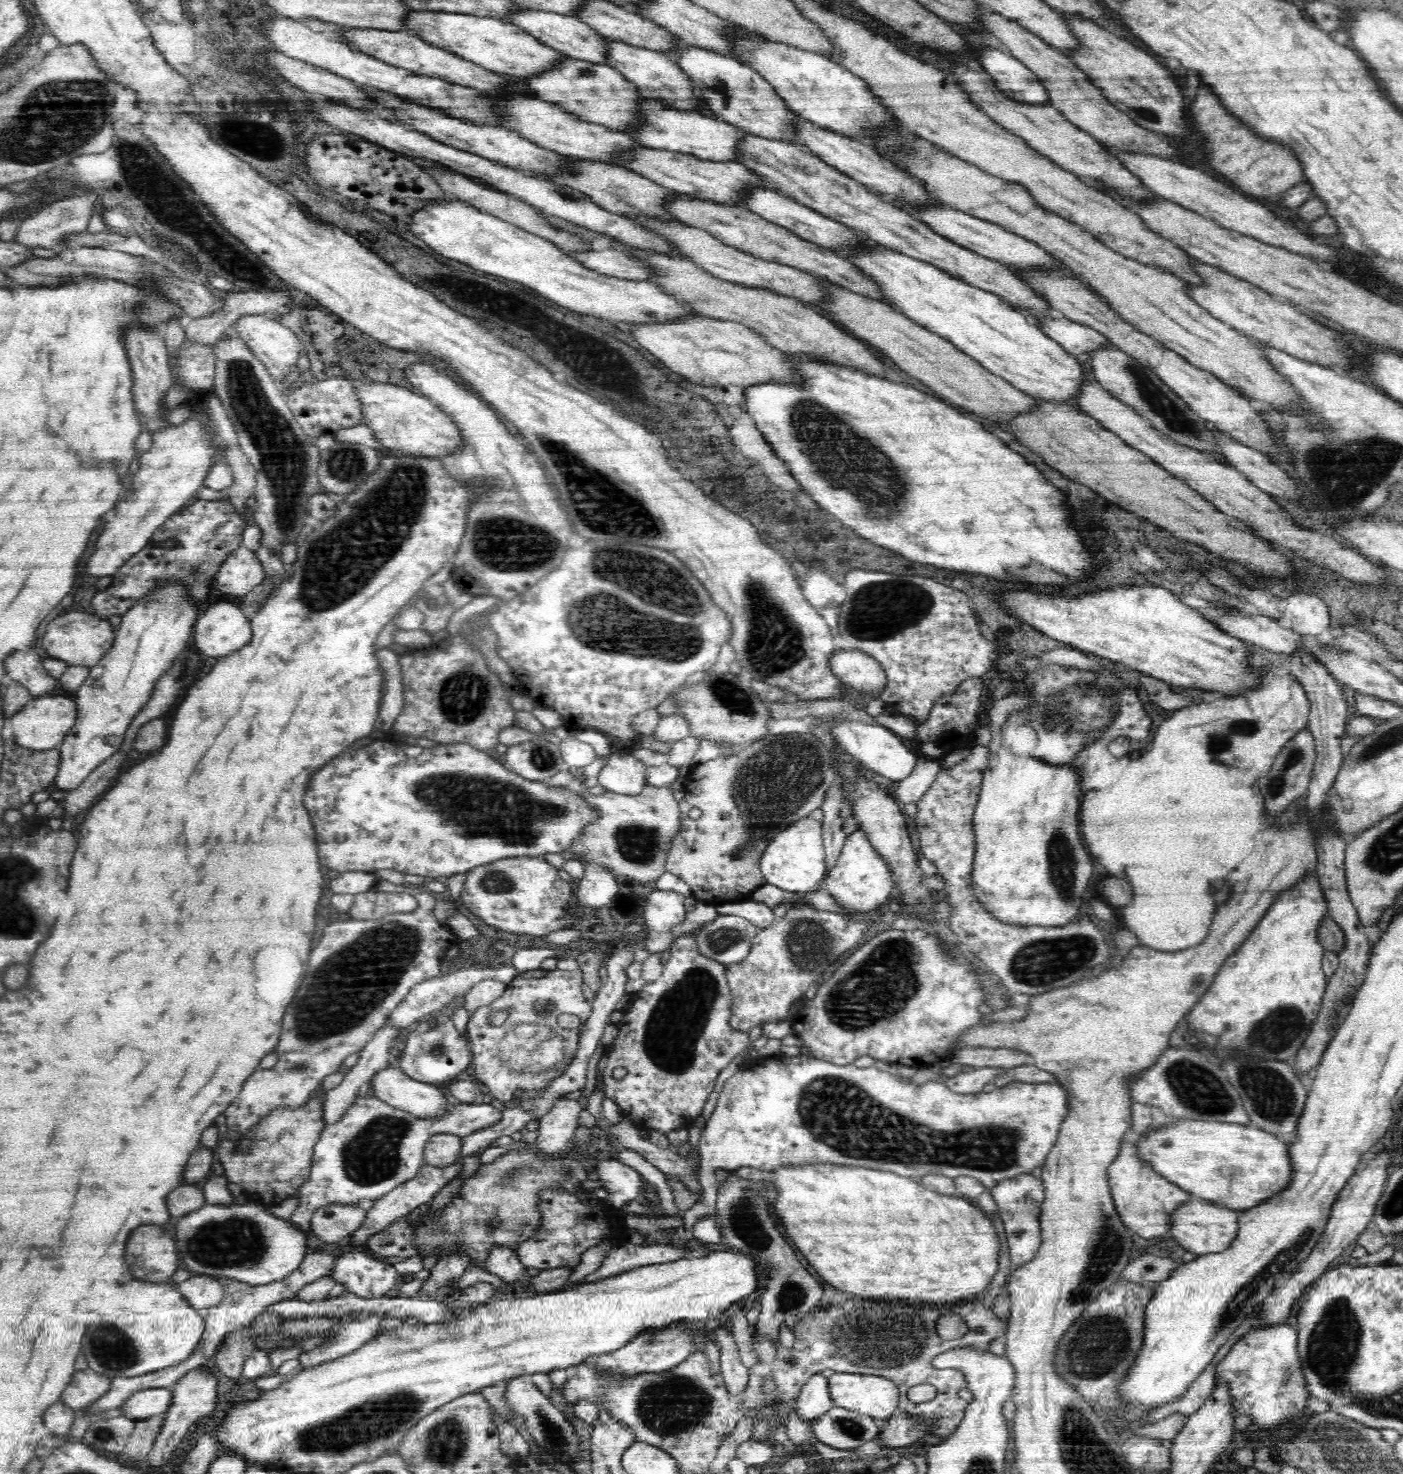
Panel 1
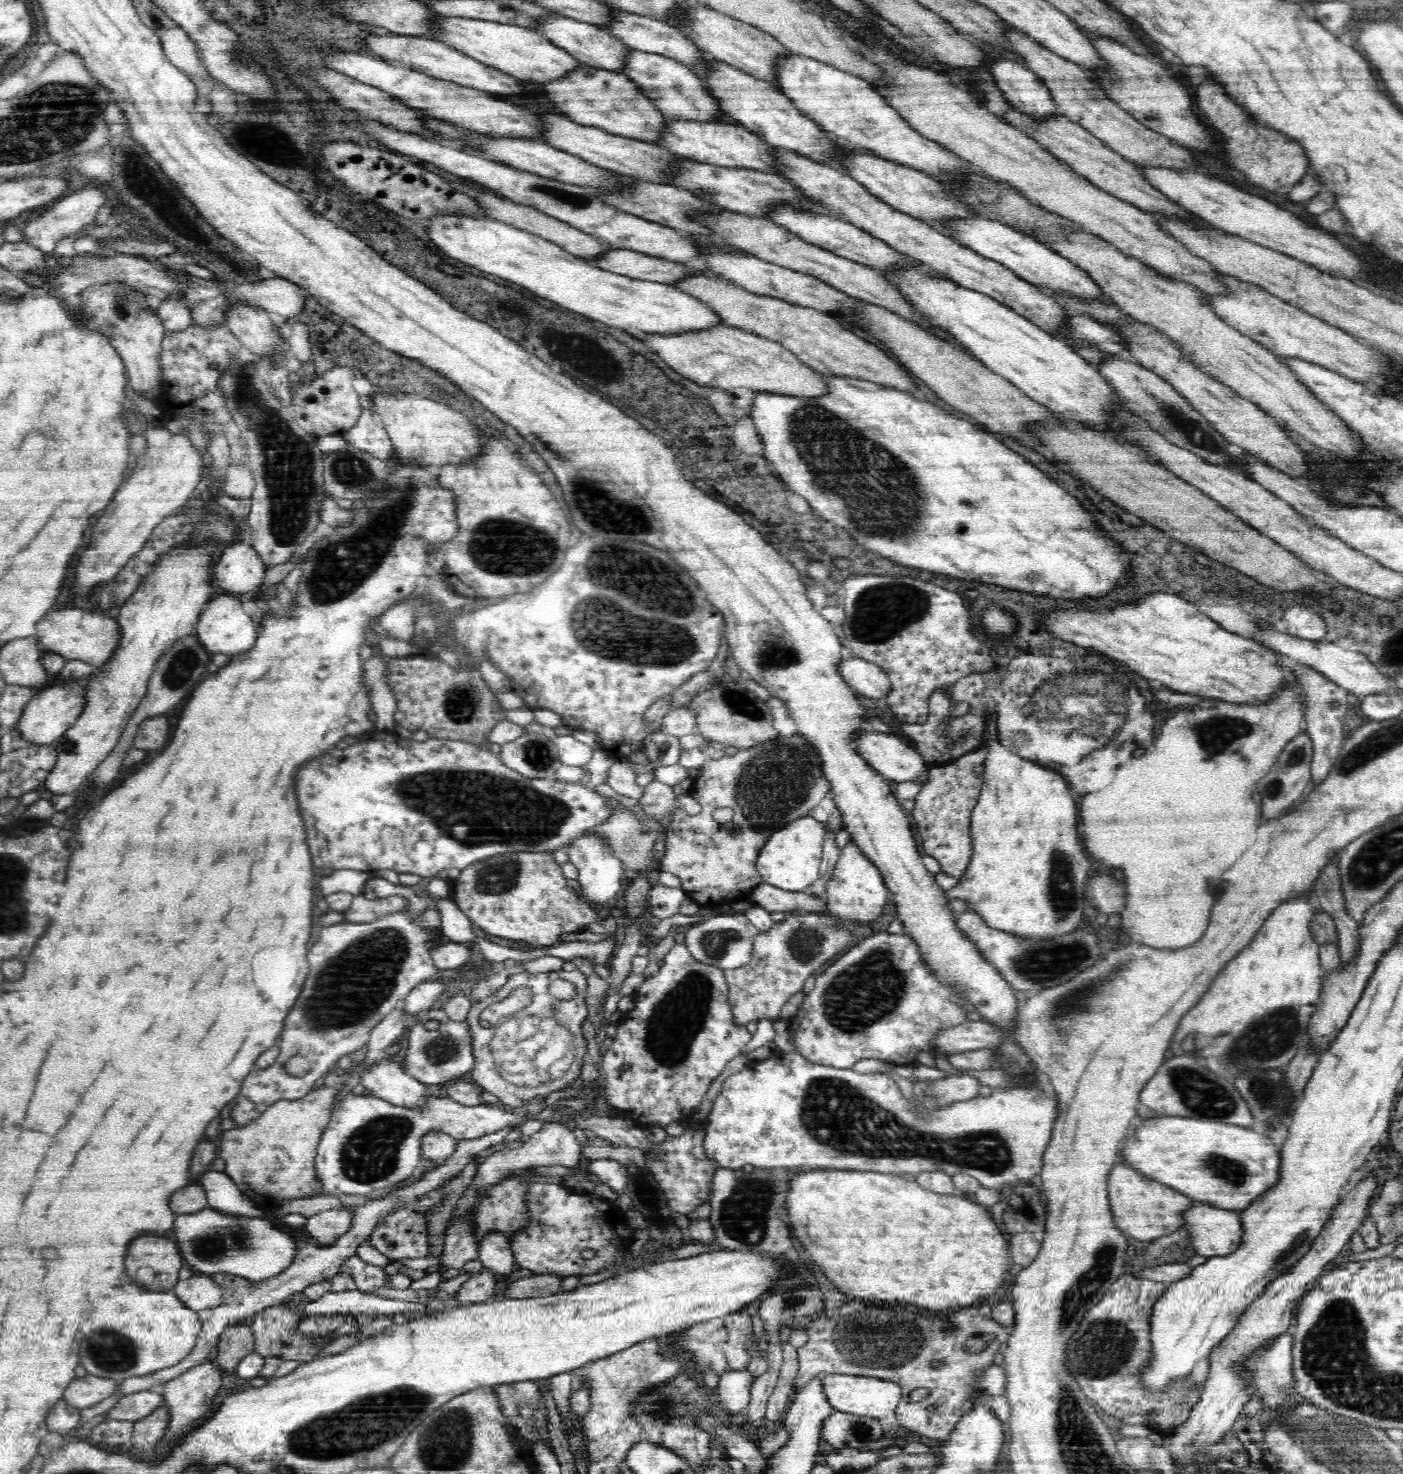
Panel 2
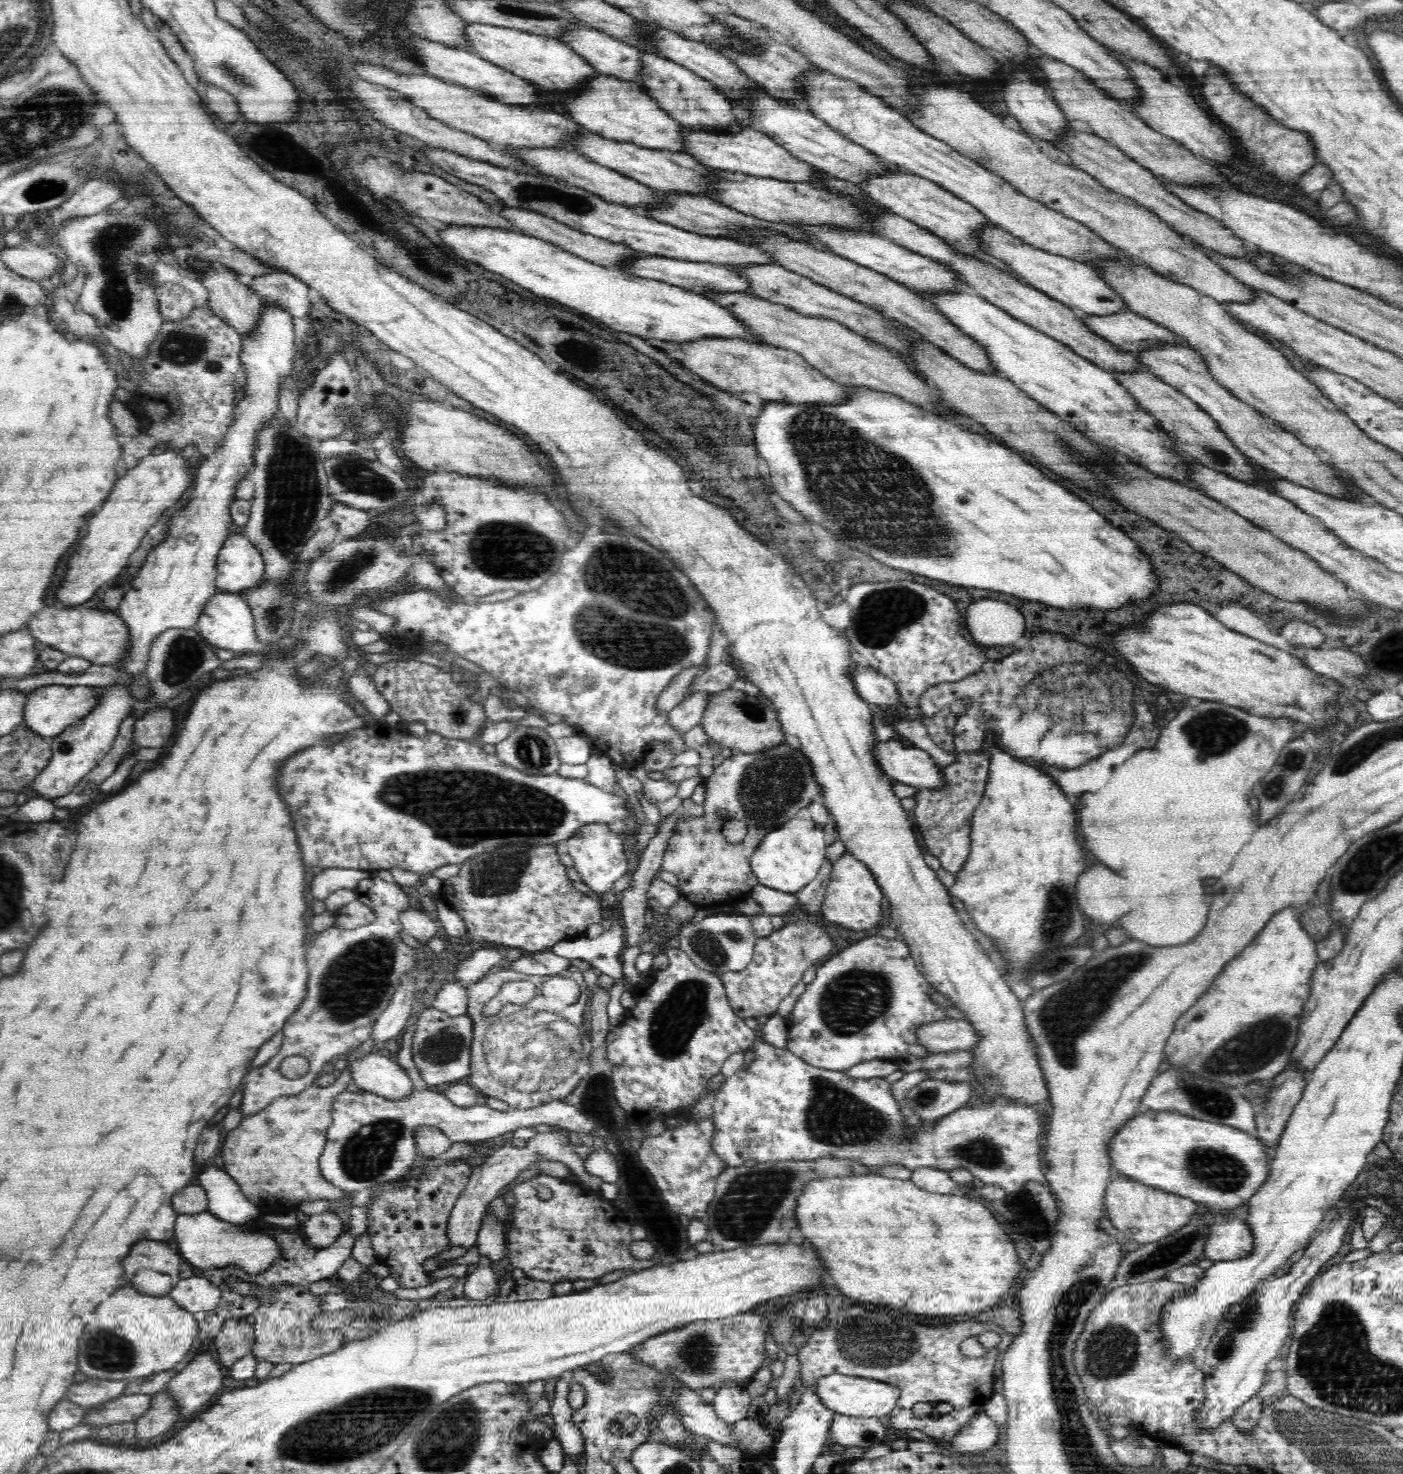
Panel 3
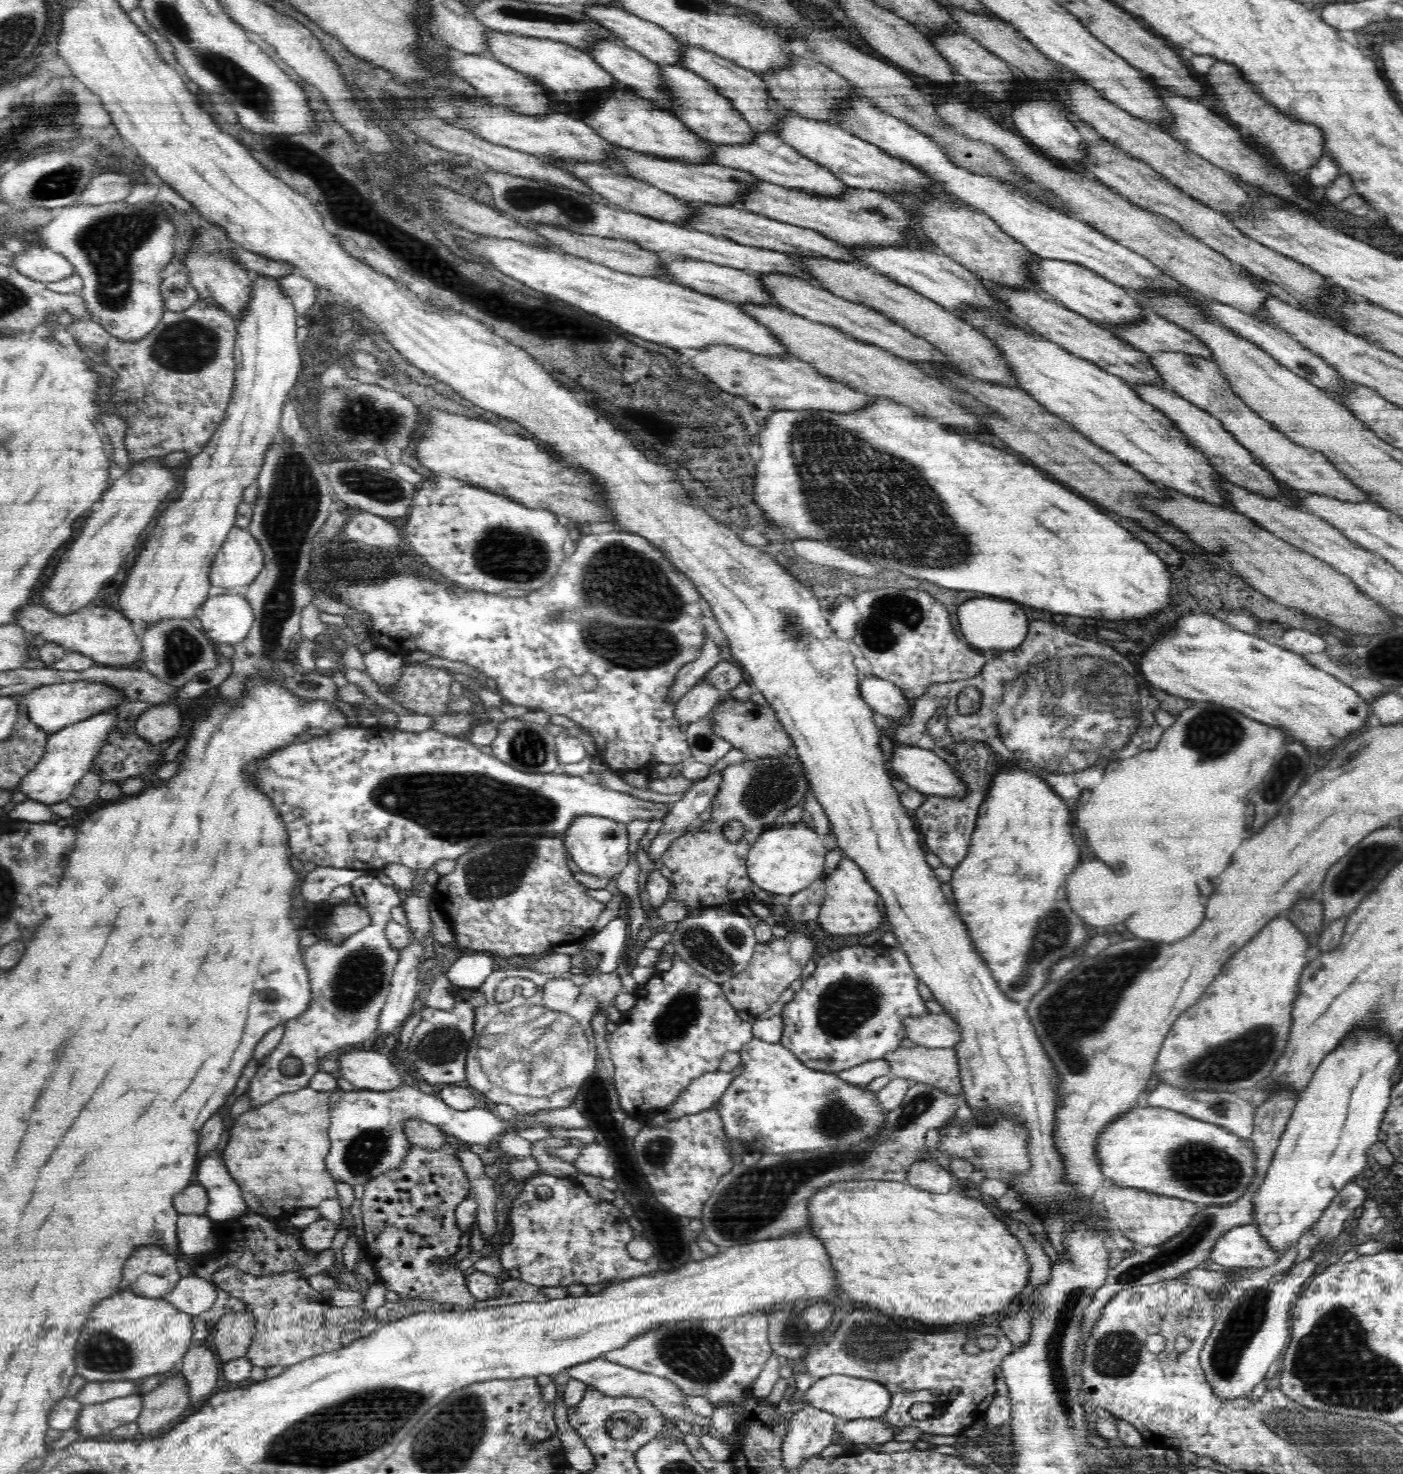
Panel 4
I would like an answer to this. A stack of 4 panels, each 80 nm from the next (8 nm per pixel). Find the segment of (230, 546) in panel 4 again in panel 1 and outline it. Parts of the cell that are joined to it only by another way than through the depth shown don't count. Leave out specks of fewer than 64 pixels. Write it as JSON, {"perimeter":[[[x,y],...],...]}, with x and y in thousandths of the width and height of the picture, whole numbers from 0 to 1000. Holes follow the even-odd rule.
{"perimeter":[[[172,370],[158,381],[151,397],[157,400],[159,405],[173,406],[190,391],[182,374]]]}

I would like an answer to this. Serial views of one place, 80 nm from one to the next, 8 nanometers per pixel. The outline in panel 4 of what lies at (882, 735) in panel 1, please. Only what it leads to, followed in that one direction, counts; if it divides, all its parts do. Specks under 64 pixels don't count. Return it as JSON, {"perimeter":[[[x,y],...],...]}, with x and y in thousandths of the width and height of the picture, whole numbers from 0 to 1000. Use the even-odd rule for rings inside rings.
{"perimeter":[[[637,503],[636,514],[632,516],[634,518],[634,522],[641,529],[646,531],[649,535],[657,538],[657,539],[671,540],[673,542],[687,543],[691,539],[691,532],[683,526],[681,522],[667,513],[664,509],[656,507],[648,507]]]}

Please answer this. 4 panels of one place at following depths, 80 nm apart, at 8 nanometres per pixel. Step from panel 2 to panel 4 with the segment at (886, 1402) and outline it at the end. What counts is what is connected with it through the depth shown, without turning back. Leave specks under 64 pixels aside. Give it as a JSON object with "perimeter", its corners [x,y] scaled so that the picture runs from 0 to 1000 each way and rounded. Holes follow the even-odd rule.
{"perimeter":[[[593,932],[582,936],[577,942],[574,944],[572,950],[579,955],[590,957],[593,960],[597,960],[599,963],[609,963],[629,963],[632,957],[634,956],[634,944],[624,936],[617,936]]]}

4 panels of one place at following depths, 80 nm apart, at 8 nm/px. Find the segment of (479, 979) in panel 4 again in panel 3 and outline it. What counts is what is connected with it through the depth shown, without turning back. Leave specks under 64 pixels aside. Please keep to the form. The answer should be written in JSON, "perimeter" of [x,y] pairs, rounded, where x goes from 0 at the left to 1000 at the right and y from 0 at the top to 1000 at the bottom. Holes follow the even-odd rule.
{"perimeter":[[[342,643],[335,649],[327,651],[324,658],[325,667],[335,669],[344,665],[345,661],[348,661],[352,656],[356,656],[359,651],[359,645],[355,643]]]}

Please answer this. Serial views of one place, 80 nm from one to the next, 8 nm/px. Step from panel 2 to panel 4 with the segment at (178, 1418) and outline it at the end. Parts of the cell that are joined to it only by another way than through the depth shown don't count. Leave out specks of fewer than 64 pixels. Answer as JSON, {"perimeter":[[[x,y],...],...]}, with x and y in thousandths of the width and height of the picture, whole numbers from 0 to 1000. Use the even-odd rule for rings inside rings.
{"perimeter":[[[147,911],[134,915],[128,923],[129,931],[134,936],[136,951],[140,953],[150,947],[151,943],[155,939],[155,924]]]}

